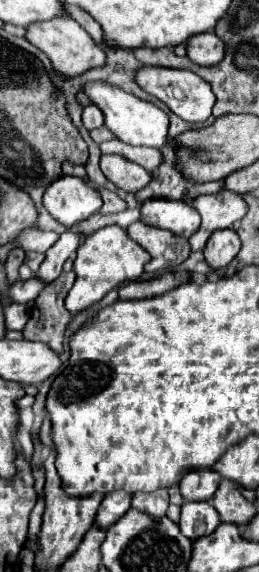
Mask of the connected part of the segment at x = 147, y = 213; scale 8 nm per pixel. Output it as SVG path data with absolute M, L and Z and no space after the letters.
M146 200L140 208L142 222L190 238L200 228L200 216L184 200Z

